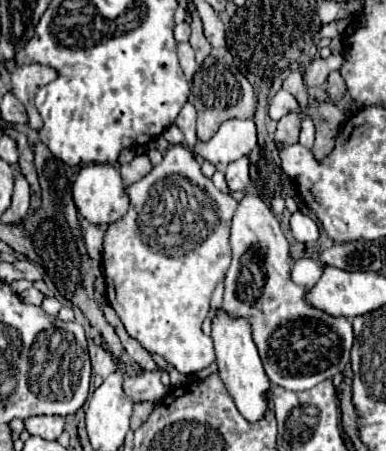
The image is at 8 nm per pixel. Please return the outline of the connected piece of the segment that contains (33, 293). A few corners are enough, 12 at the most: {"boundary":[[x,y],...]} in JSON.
{"boundary":[[34,287],[20,294],[26,303],[40,306],[44,296]]}

